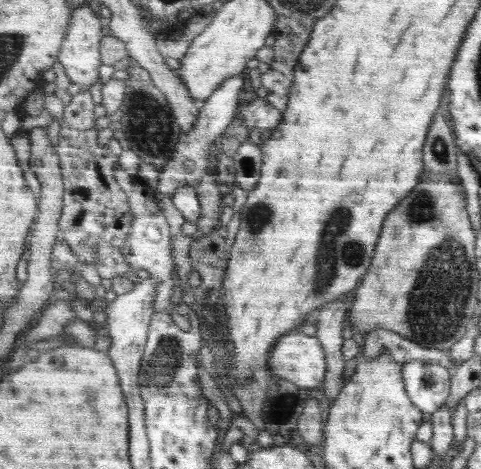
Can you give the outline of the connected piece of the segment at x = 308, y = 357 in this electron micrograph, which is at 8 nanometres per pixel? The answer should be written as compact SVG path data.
M299 329L280 338L270 353L272 376L310 389L321 387L326 379L327 355L322 342Z

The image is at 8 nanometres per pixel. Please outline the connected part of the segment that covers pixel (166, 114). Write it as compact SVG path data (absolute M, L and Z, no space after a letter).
M132 57L132 64L126 68L130 78L128 78L128 92L126 102L121 108L122 120L120 126L127 138L131 149L135 150L146 164L154 164L161 172L176 154L178 144L183 138L184 130L168 100L168 94L162 92L149 70Z

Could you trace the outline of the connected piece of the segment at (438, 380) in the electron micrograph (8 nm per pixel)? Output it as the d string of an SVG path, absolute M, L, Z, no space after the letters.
M422 360L403 363L403 377L406 379L407 395L416 407L426 414L434 414L448 400L451 394L451 371L442 364Z

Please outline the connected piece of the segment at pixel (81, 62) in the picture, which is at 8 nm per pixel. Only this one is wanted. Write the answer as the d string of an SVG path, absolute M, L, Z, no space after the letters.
M88 4L76 9L59 60L66 66L68 74L73 78L73 83L78 84L84 91L89 91L94 84L101 82L100 68L104 65L102 53L104 38L104 22L96 16L96 12Z

